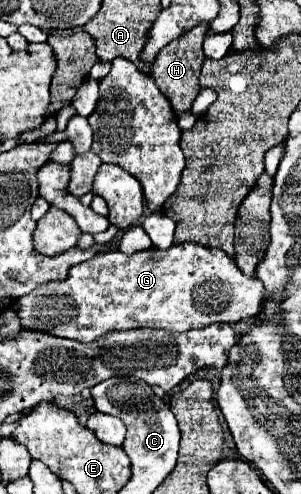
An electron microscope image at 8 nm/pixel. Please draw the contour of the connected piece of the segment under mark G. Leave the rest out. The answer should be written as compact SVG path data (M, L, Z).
M196 243L172 245L166 251L151 247L134 255L120 251L104 251L90 261L78 263L70 269L66 281L54 281L34 289L32 293L16 301L18 317L24 329L54 333L56 337L90 343L108 331L158 327L168 331L202 329L212 323L238 323L246 317L254 317L260 311L264 299L264 285L260 279L250 279L240 273L236 263L220 249L206 249Z

